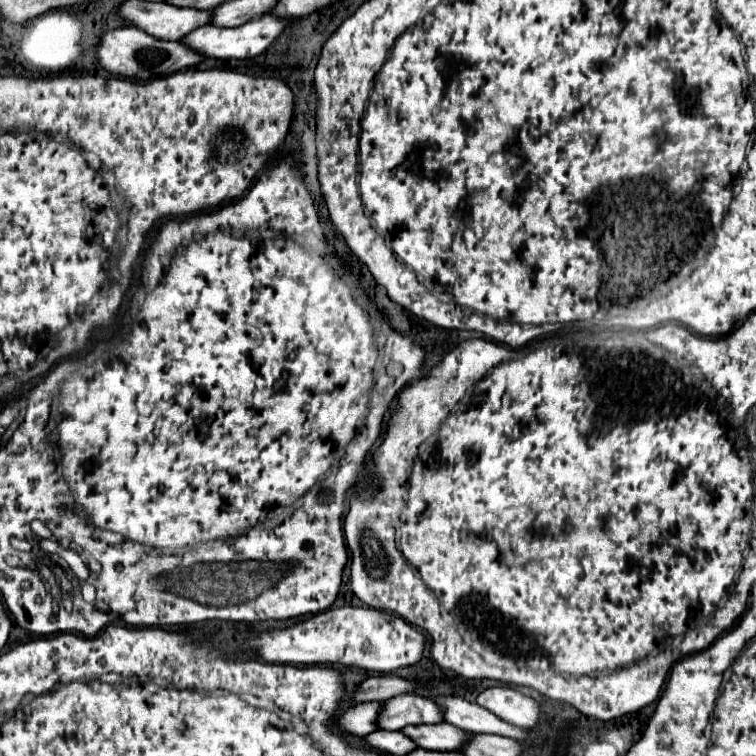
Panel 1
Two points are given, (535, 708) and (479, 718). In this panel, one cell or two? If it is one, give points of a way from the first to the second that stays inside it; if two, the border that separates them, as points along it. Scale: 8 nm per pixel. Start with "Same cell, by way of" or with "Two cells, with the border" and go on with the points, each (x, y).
Two cells, with the border (475, 701), (481, 707), (488, 709), (497, 717), (503, 719), (503, 721), (512, 723), (517, 727), (531, 729)

